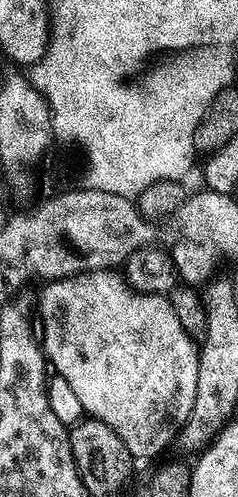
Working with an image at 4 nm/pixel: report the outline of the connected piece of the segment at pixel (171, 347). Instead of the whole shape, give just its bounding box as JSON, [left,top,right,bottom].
[40,271,200,460]

